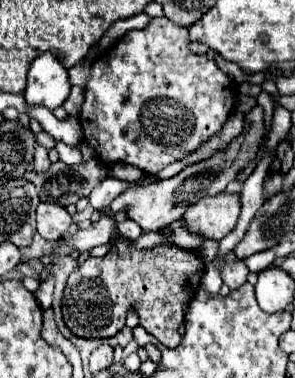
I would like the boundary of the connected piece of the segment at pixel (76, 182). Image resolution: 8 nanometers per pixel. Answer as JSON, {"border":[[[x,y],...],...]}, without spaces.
{"border":[[[95,158],[81,166],[67,166],[59,160],[51,164],[47,172],[27,172],[25,178],[37,186],[41,202],[69,206],[79,198],[87,198],[91,190],[107,178],[107,168]]]}

